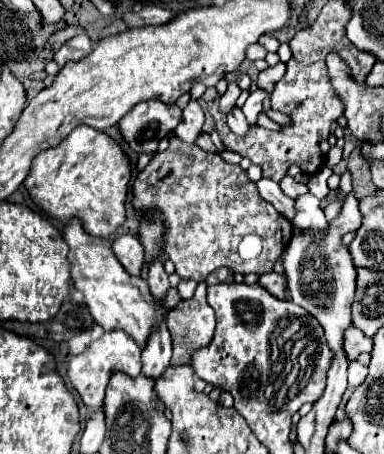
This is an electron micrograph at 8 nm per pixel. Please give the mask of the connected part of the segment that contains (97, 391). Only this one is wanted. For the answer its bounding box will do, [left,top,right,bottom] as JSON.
[68,331,142,411]

